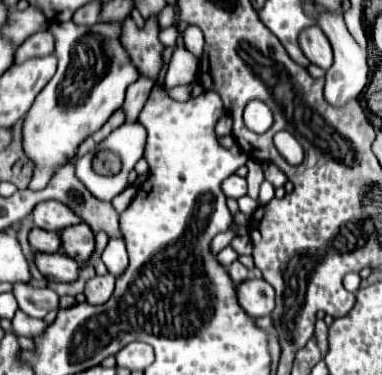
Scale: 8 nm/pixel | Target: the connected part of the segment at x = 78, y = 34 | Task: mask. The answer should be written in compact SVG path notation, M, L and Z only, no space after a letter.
M73 21L51 25L51 31L57 35L55 55L59 67L55 77L37 95L23 125L23 149L37 167L29 183L31 191L41 191L57 167L65 165L67 159L75 155L79 143L95 129L101 129L105 119L123 105L125 89L137 79L139 71L121 43L121 29L121 21L99 21L91 27Z

